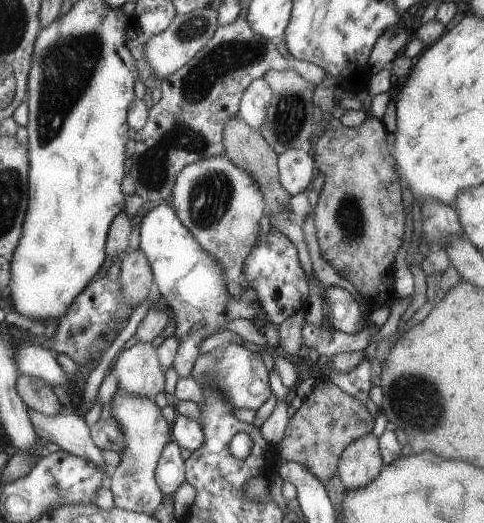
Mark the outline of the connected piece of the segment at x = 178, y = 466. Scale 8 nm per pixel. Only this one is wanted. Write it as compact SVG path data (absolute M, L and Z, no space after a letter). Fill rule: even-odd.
M170 441L162 447L155 467L155 480L160 493L164 493L164 500L174 497L177 487L184 481L184 470L180 446Z

